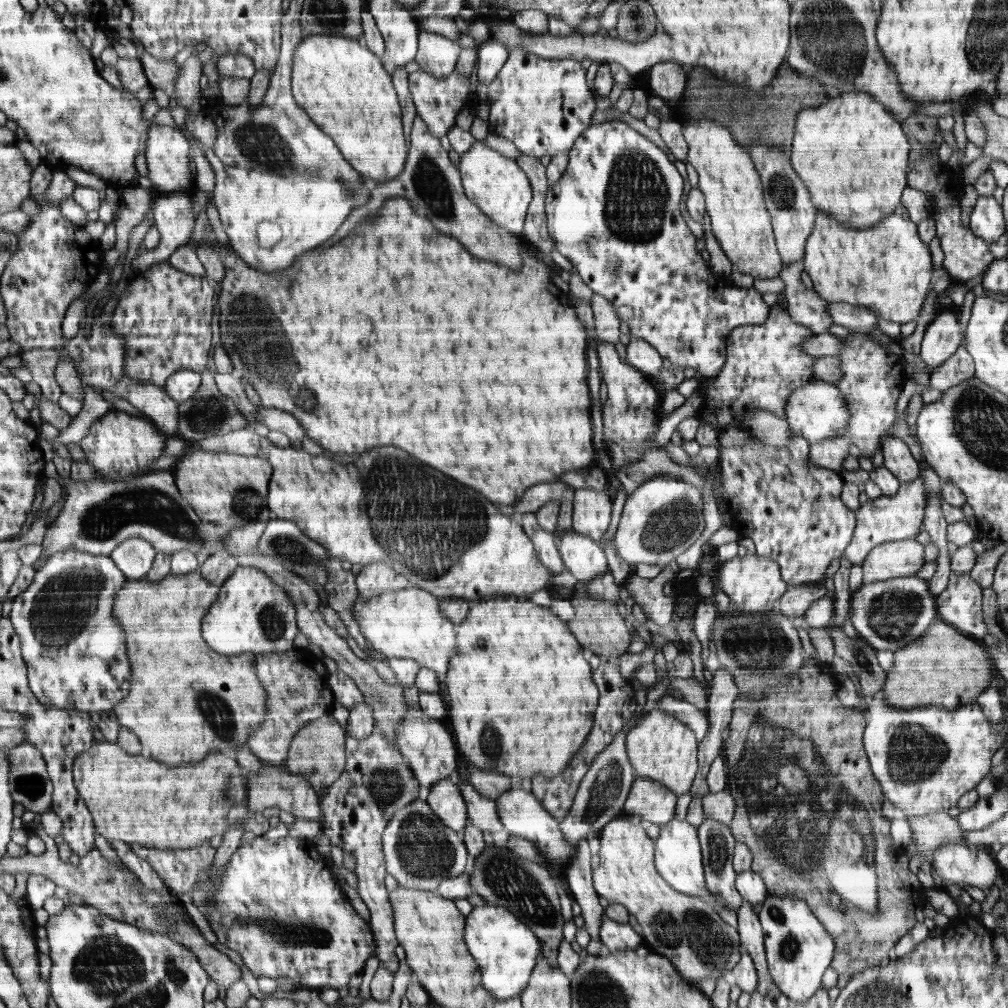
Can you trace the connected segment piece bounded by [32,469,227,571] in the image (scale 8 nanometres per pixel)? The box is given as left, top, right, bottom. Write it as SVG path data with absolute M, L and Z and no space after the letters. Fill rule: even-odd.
M172 469L150 472L128 480L104 481L90 479L84 482L66 480L65 502L54 522L47 526L42 541L43 558L32 566L38 571L48 557L58 551L74 549L93 555L109 557L118 544L128 538L143 538L158 552L172 554L190 550L195 555L206 550L208 555L226 551L224 538L227 529L200 518L182 496L174 482Z

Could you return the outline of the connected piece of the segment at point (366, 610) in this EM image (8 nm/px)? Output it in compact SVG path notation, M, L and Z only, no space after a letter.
M410 585L398 591L376 595L371 600L359 596L353 614L362 636L370 647L378 650L385 658L411 659L420 668L436 672L438 693L446 706L448 717L451 699L448 696L445 678L451 665L450 660L456 654L456 630L454 624L440 614L438 598L420 587Z

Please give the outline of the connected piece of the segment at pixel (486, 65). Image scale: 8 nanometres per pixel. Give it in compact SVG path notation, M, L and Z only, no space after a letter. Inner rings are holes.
M481 34L476 51L478 53L476 76L482 84L490 84L506 64L507 58L510 56L510 49L490 36Z

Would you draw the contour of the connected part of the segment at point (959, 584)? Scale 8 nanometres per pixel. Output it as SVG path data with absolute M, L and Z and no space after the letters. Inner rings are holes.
M951 571L947 587L935 597L939 620L974 640L988 640L983 622L983 590L969 573Z

